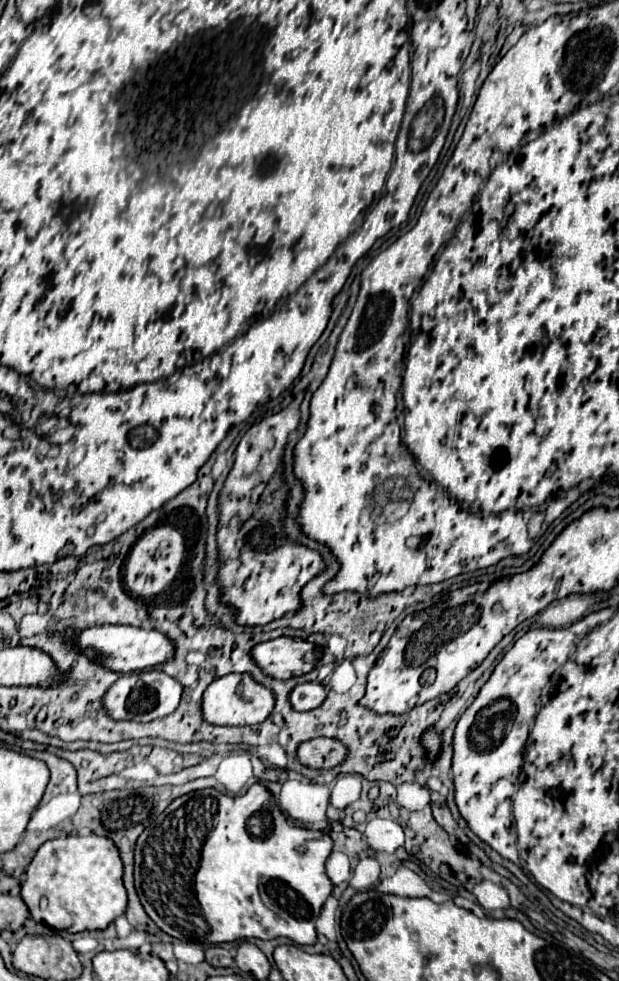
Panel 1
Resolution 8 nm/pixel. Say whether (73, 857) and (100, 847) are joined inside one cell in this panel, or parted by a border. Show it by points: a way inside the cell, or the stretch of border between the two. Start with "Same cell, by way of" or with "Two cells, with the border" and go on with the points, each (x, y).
Same cell, by way of (99, 849)

